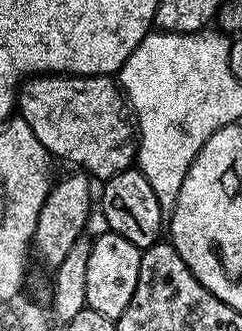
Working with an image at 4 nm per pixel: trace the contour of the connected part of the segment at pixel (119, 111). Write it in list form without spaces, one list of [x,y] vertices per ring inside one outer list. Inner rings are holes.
[[[64,74],[30,76],[22,83],[18,91],[16,111],[20,119],[25,120],[27,126],[31,126],[31,134],[35,134],[35,138],[48,155],[50,152],[61,160],[70,160],[73,166],[80,166],[90,177],[108,178],[125,171],[134,163],[135,144],[130,139],[130,125],[129,128],[125,125],[126,109],[123,107],[123,96],[118,85],[108,76],[67,76]]]

